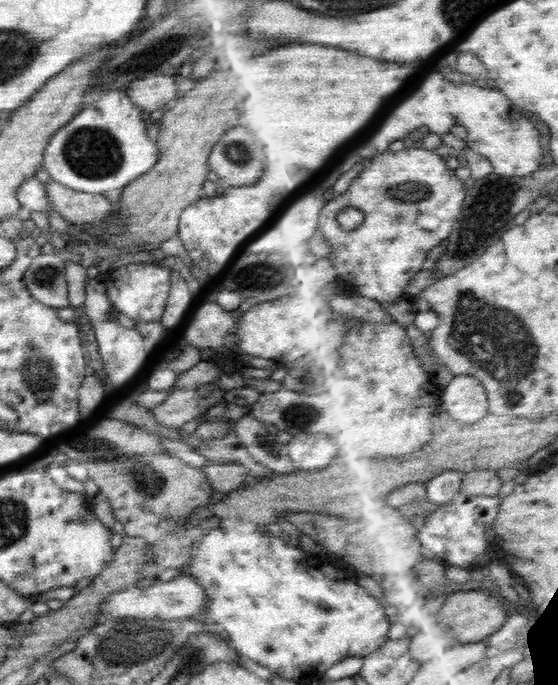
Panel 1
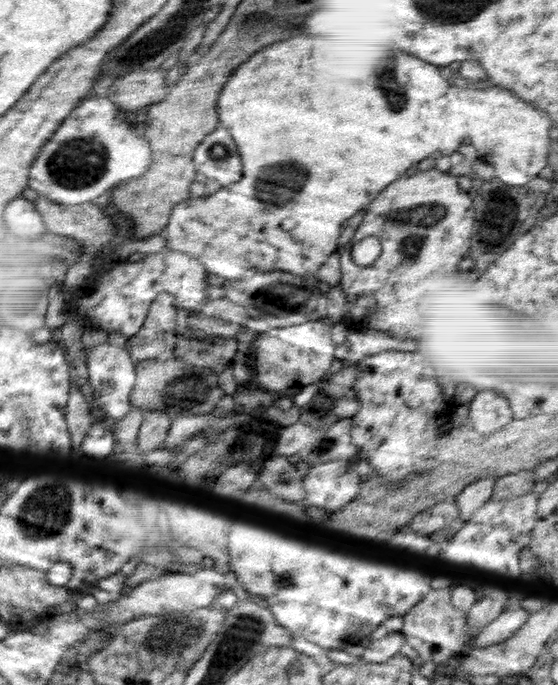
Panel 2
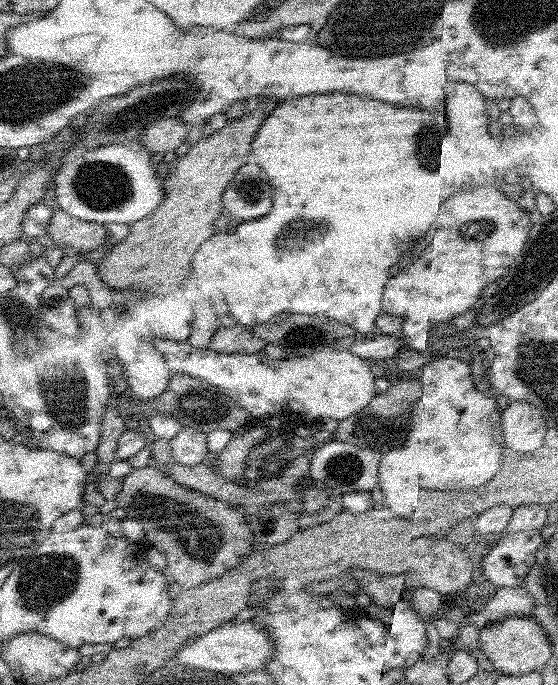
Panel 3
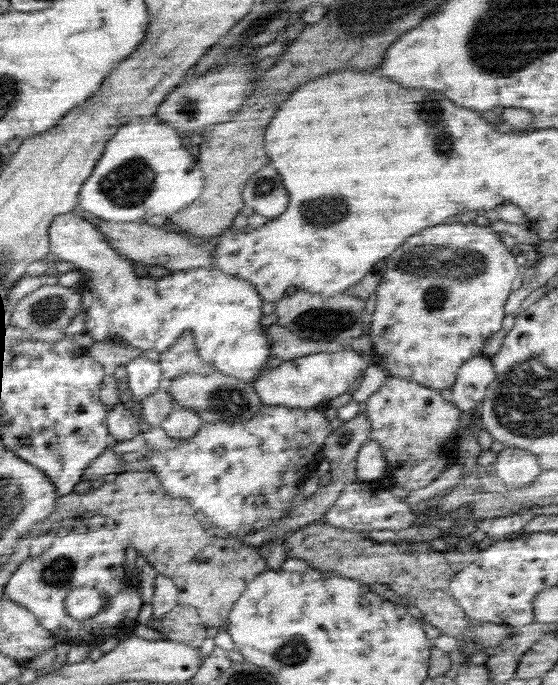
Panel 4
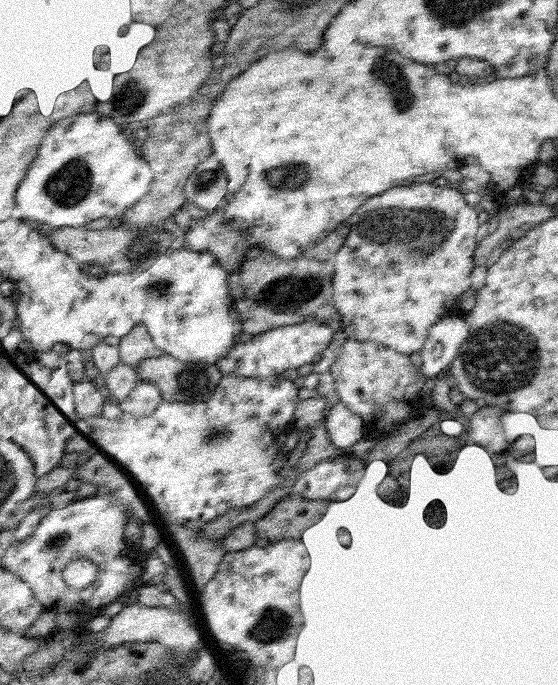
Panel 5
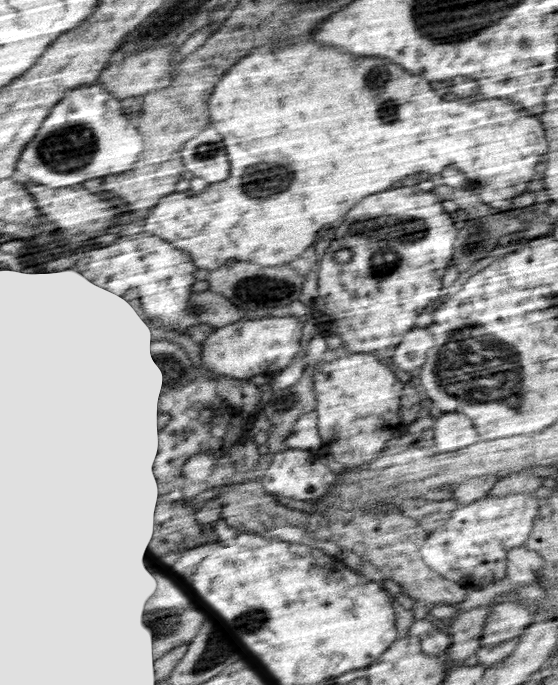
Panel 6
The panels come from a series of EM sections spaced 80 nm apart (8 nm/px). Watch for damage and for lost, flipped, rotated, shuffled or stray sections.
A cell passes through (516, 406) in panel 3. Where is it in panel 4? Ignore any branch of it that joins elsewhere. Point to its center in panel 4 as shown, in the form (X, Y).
(517, 468)

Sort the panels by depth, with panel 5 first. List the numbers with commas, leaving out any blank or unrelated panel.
5, 4, 6, 2, 1, 3

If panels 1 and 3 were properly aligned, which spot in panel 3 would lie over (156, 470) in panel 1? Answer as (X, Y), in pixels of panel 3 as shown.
(209, 527)

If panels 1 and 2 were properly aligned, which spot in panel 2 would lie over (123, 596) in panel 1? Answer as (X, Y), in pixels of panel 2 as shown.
(167, 584)

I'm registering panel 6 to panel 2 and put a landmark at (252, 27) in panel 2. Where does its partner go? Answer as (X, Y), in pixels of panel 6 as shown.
(247, 29)

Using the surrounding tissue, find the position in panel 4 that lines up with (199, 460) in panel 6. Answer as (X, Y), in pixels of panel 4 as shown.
(260, 493)

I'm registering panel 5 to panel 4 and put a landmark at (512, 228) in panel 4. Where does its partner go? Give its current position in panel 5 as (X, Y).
(473, 184)

